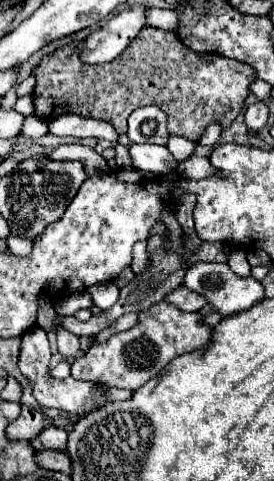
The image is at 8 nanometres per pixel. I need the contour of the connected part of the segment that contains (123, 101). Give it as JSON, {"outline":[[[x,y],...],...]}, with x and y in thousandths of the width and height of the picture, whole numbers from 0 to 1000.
{"outline":[[[529,58],[515,71],[405,129],[310,133],[281,112],[288,91],[230,96],[120,141],[128,241],[179,254],[230,237],[354,245],[405,254],[427,279],[456,279],[464,245],[493,225],[566,216],[609,237],[624,283],[668,283],[719,295],[777,254],[836,266],[887,225],[931,154],[916,137],[821,121],[807,112],[719,112],[690,104],[639,67]]]}

